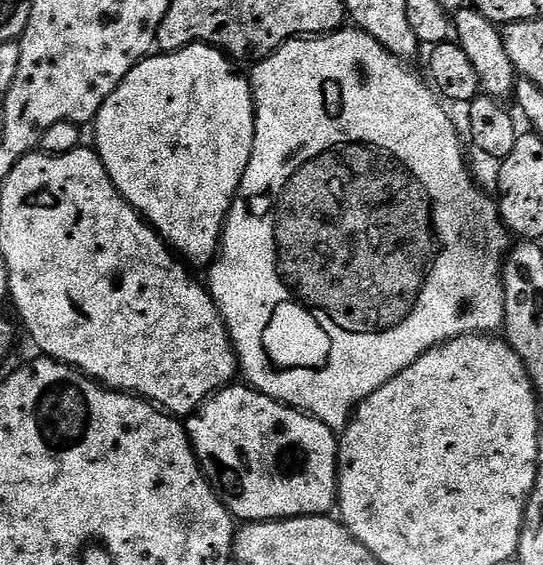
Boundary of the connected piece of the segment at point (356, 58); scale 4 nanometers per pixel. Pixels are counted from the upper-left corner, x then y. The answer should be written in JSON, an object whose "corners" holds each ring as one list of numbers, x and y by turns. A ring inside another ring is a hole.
{"corners":[[341,29,341,30,338,30,338,31,333,31,333,32,332,32,332,34,330,34,330,35,317,35,317,36,315,36,315,37,301,37,301,38,298,38,298,39,290,39,290,40,288,40,288,42,287,42,287,43,284,43,284,44,283,44,283,45,282,45,282,46,281,46,281,47,279,47,279,48,278,48,278,49,277,49,277,51,275,51,275,52,274,52,274,53,273,53,273,54,272,54,272,55,267,55,267,56,266,56,266,58,264,58,264,59,261,59,261,60,259,60,259,62,257,62,257,63,256,63,256,64,255,64,255,66,253,66,253,67,256,67,256,68,254,68,254,69,253,69,253,71,252,71,252,75,251,75,251,74,250,74,250,82,251,82,251,84,252,84,252,97,253,97,253,99,255,99,255,100,256,100,256,132,255,132,255,133,254,133,254,149,253,149,253,150,252,150,252,156,251,156,251,157,250,157,250,165,246,165,246,173,245,173,245,174,244,174,244,176,243,176,243,177,242,177,242,185,241,185,241,186,240,186,240,188,239,188,239,189,238,189,238,193,237,193,237,194,236,194,236,196,235,196,235,197,234,197,234,201,233,201,233,202,232,202,232,208,231,208,231,209,230,209,230,213,229,213,229,214,228,214,228,220,226,220,226,221,225,221,225,222,224,222,224,234,223,234,223,236,222,236,222,238,221,238,221,240,220,240,220,249,219,249,219,252,218,252,218,258,217,258,217,259,216,259,216,260,215,260,215,262,213,262,213,263,212,263,212,264,211,264,211,267,210,267,210,270,212,270,212,272,210,272,210,273,209,273,209,275,208,275,208,279,207,279,207,278,206,278,206,286,207,286,207,288,208,288,208,290,209,290,209,291,211,291,211,293,212,293,212,300,213,300,213,301,215,301,215,302,216,302,216,306,217,306,217,307,219,307,219,309,220,309,220,312,221,312,221,313,222,313,222,317,223,317,223,318,224,318,224,324,225,324,225,325,226,325,226,326,227,326,227,327,228,327,228,332,229,332,229,333,230,333,230,337,231,337,231,338,232,338,232,344,233,344,233,345,234,345,234,349,235,349,235,350,236,350,236,361,237,361,237,364,238,364,238,371,239,371,239,374,240,374,240,375,241,375,241,376,243,376,243,375,245,375,245,377,246,377,246,378,248,378,248,379,246,379,246,378,244,378,244,379,245,379,245,380,246,380,246,383,247,383,247,386,250,386,250,387,253,387,253,388,256,388,256,389,257,389,257,390,259,390,259,391,261,391,261,393,263,393,263,394,268,394,268,395,269,395,269,396,270,396,270,397,271,397,271,398,274,398,274,399,277,399,277,401,278,401,278,402,280,402,280,403,284,403,284,404,285,404,285,405,286,405,286,406,290,406,290,407,294,407,294,408,296,408,296,409,297,409,297,410,299,410,299,411,303,411,303,412,307,412,307,413,308,413,308,414,309,414,309,415,311,415,311,416,312,416,312,417,314,417,314,418,316,418,316,419,320,419,320,420,321,420,321,421,322,421,322,422,324,422,324,423,325,423,325,425,326,425,326,426,328,426,328,427,329,427,329,429,331,429,331,430,332,430,332,431,334,431,334,432,335,432,335,433,340,433,340,432,343,432,343,430,344,430,344,428,345,428,345,427,347,427,347,425,348,425,348,420,349,420,349,419,351,419,351,418,352,418,352,412,353,412,353,411,355,411,355,410,356,410,356,408,357,408,357,407,359,407,359,405,360,405,360,402,361,402,361,401,362,401,362,400,363,400,363,399,365,399,365,398,366,398,366,397,370,397,370,393,374,393,374,392,375,392,375,391,377,391,377,390,378,390,378,389,382,389,382,385,386,385,386,381,390,381,390,380,391,380,391,379,393,379,393,378,394,378,394,377,398,377,398,373,402,373,402,369,406,369,406,368,407,368,407,367,409,367,409,366,410,366,410,365,414,365,414,361,418,361,418,357,422,357,422,353,426,353,426,352,427,352,427,351,429,351,429,350,430,350,430,348,432,348,432,347,437,347,437,346,438,346,438,345,439,345,439,344,440,344,440,343,446,343,446,342,448,342,448,340,450,340,450,339,456,339,456,338,457,338,457,337,459,337,459,336,460,336,460,335,467,335,467,334,469,334,469,333,492,333,492,332,495,332,495,330,494,330,494,329,495,329,495,327,496,327,496,330,497,330,497,329,500,329,500,328,503,328,503,326,504,326,504,281,503,281,503,278,502,278,502,272,503,272,503,269,504,269,504,260,505,260,505,258,506,258,506,252,507,252,507,251,508,251,508,250,509,250,509,247,510,247,510,242,509,242,509,243,508,243,508,239,509,239,509,240,510,240,510,235,509,235,509,232,508,232,508,231,507,231,507,230,506,230,506,228,505,228,505,226,504,226,504,224,503,224,503,223,501,223,501,222,500,222,500,209,499,209,499,206,498,206,498,203,497,203,497,200,496,200,496,199,495,199,495,198,493,198,493,196,492,196,492,199,491,199,491,197,490,197,490,196,488,196,488,195,491,195,491,194,489,194,489,192,488,192,488,191,487,191,487,190,485,190,485,188,483,188,483,187,481,187,481,186,479,186,479,185,478,185,478,184,477,184,477,182,476,182,476,180,475,180,475,179,473,179,473,178,472,178,472,172,471,172,471,170,470,170,470,163,469,163,469,160,468,160,468,159,467,159,467,158,466,158,466,151,465,151,465,155,464,155,464,147,463,147,463,145,462,145,462,144,460,144,460,135,459,135,459,133,458,133,458,132,456,132,456,127,455,127,455,125,454,125,454,124,452,124,452,119,451,119,451,117,450,117,450,116,448,116,448,115,447,115,447,113,446,113,446,112,444,112,444,107,445,107,445,104,444,104,444,103,443,103,443,102,441,102,441,100,440,100,440,99,439,99,439,98,438,98,438,95,437,95,437,92,436,92,436,91,435,91,435,90,433,90,433,88,432,88,432,87,431,87,431,86,429,86,429,84,428,84,428,83,427,83,427,82,425,82,425,80,424,80,424,79,423,79,423,78,421,78,421,79,422,79,422,80,420,80,420,79,419,79,419,77,418,77,418,76,416,76,416,75,415,75,415,73,414,73,414,72,412,72,412,71,411,71,411,69,410,69,410,68,408,68,408,67,411,67,411,66,409,66,409,64,408,64,408,63,407,63,407,62,405,62,405,60,403,60,403,59,399,59,399,58,398,58,398,57,394,57,394,56,393,56,393,55,392,55,392,54,390,54,390,52,389,52,389,51,388,51,388,50,387,50,387,49,385,49,385,48,384,48,384,47,383,47,383,46,382,46,382,45,378,45,378,41,374,41,374,37,370,37,370,36,369,36,369,35,367,35,367,33,366,33,366,32,364,32,364,31,362,31,362,30,359,30,359,29,351,29,351,30,352,30,352,31,348,31,348,30,349,30,349,29],[360,67,364,67,364,71,368,71,368,79,364,79,364,83,360,83]]}

